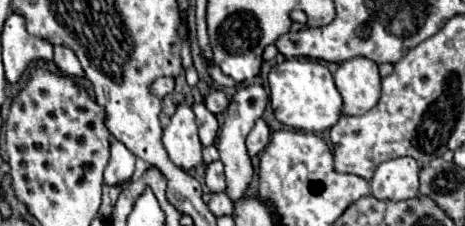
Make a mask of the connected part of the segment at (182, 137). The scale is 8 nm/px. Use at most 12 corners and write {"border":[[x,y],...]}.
{"border":[[178,106],[162,144],[178,168],[202,164],[192,108]]}

